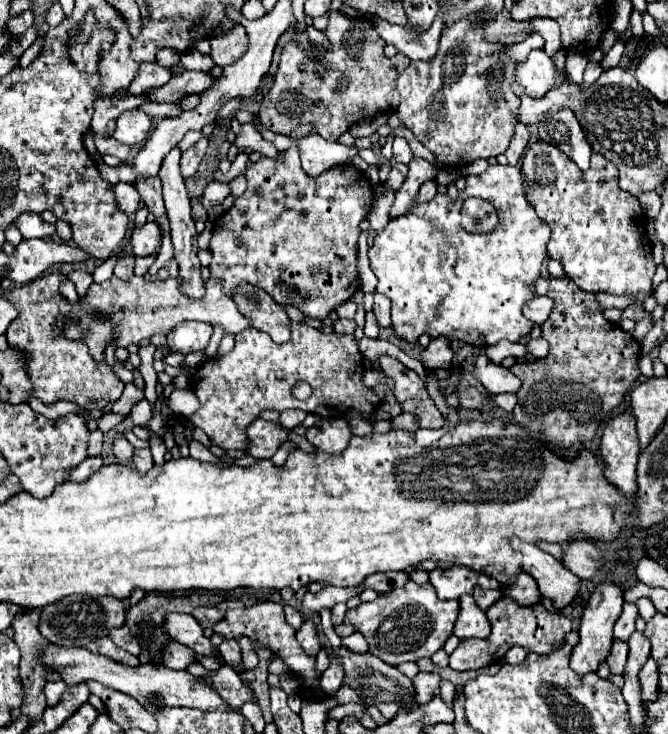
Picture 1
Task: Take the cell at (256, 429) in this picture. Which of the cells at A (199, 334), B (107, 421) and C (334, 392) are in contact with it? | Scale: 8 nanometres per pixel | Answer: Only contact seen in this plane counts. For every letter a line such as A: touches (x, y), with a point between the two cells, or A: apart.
A: apart
B: apart
C: touches (248, 435)

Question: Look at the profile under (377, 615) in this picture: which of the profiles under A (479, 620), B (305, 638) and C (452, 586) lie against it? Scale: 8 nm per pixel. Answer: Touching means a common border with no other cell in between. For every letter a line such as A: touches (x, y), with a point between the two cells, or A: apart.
A: touches (457, 616)
B: apart
C: touches (437, 596)

